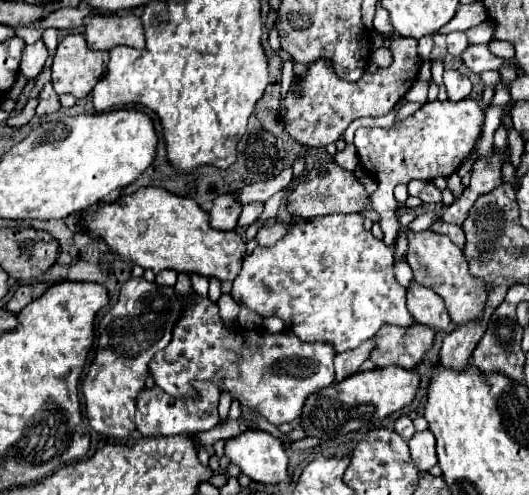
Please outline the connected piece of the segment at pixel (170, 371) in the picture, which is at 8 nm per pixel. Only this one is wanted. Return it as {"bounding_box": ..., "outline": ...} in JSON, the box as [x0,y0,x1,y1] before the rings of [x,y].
{"bounding_box":[150,296,336,430],"outline":[[[196,296],[194,304],[186,308],[186,316],[182,316],[182,320],[178,322],[178,328],[174,328],[172,342],[162,352],[158,352],[158,356],[154,356],[154,360],[150,362],[150,374],[154,376],[156,386],[160,386],[164,392],[168,392],[174,398],[196,396],[196,392],[190,386],[192,380],[218,382],[222,392],[230,392],[232,398],[240,400],[242,418],[248,422],[250,430],[256,430],[252,410],[258,410],[276,426],[280,426],[282,422],[298,422],[302,416],[306,398],[334,382],[334,362],[332,362],[334,356],[336,356],[336,350],[332,348],[332,344],[302,342],[292,330],[282,330],[278,334],[256,330],[254,344],[252,344],[252,338],[248,338],[246,334],[232,334],[222,326],[222,320],[218,316],[218,306],[214,302],[210,302],[208,298]]]}

